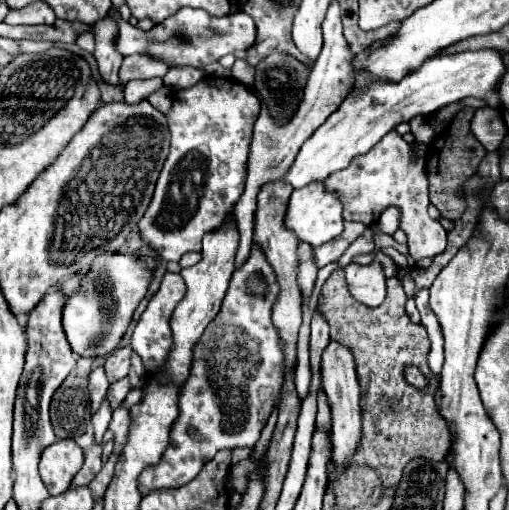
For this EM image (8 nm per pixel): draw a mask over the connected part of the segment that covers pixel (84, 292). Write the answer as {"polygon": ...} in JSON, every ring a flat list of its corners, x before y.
{"polygon":[[113,253,97,257,83,275,81,287,63,305,63,327,73,353,79,357,111,355,119,347,137,305,147,295,151,279,153,269,133,255]]}

